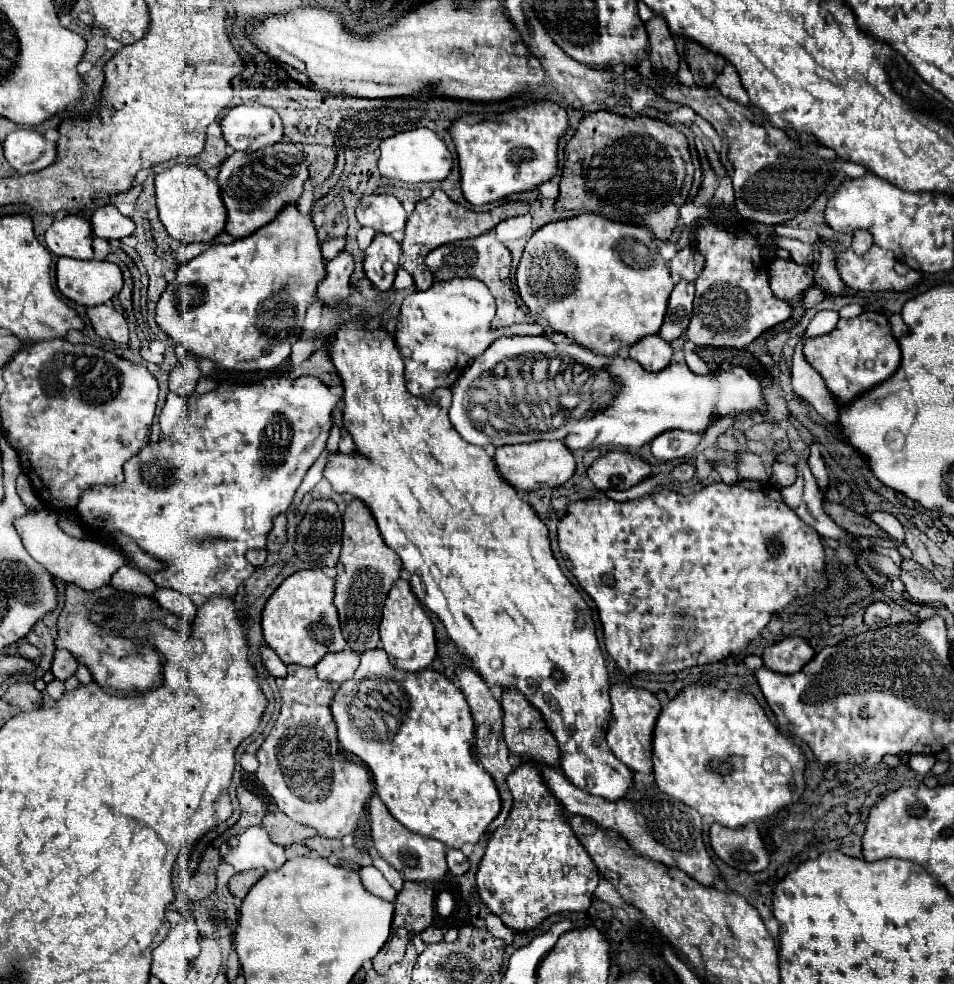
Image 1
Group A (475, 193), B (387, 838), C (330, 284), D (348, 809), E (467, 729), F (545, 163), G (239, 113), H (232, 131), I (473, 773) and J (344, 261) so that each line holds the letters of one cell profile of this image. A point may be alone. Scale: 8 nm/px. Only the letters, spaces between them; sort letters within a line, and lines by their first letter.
A F
B
C J
D
E I
G H

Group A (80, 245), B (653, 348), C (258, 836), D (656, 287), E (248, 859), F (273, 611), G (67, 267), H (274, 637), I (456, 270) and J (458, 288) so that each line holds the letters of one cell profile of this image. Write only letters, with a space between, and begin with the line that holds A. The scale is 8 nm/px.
A
B
C E
D
F H
G
I
J

